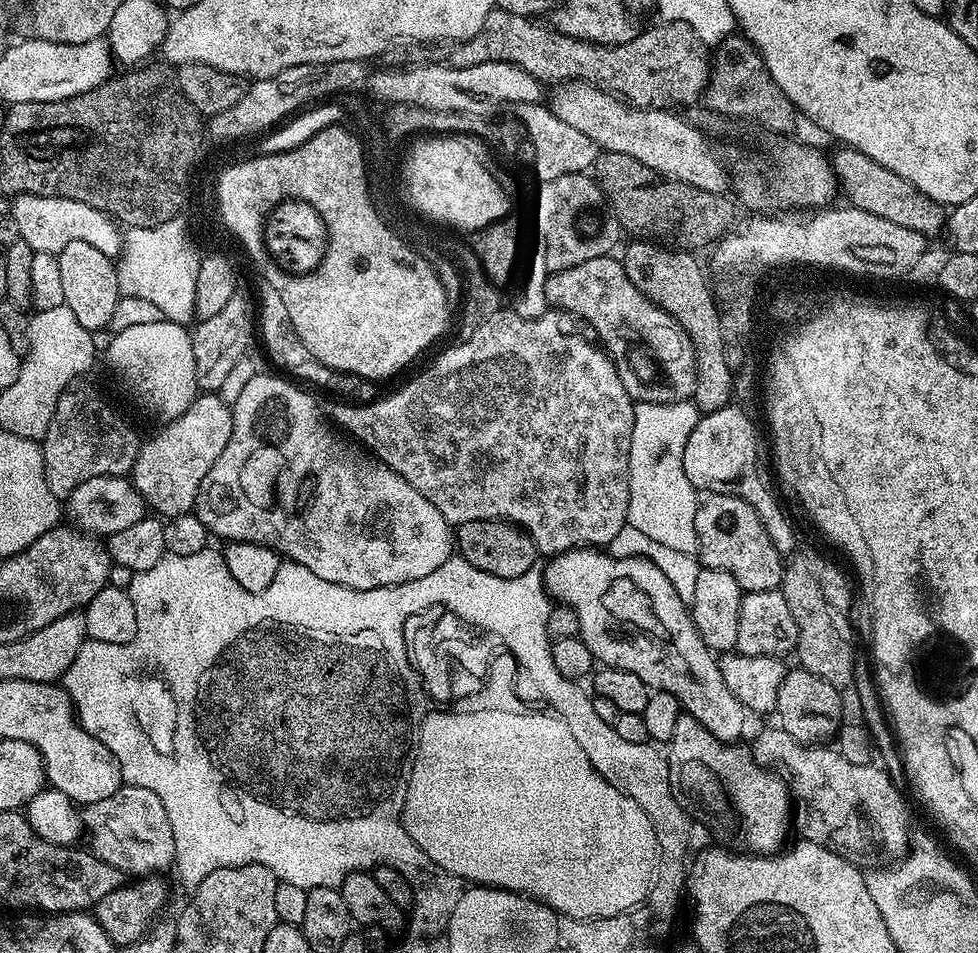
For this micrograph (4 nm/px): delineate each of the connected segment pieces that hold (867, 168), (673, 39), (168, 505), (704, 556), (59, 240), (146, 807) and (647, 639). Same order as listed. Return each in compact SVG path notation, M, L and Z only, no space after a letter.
M840 146L837 149L837 152L834 154L831 153L830 156L832 173L836 175L843 195L844 192L848 195L849 200L847 201L851 204L851 207L861 208L870 214L878 214L878 218L886 218L886 222L895 222L898 226L906 226L906 230L914 230L918 234L922 234L925 238L932 238L932 236L938 234L940 236L945 231L945 205L930 199L926 194L922 194L922 190L918 190L910 182L906 182L906 178L894 174L894 170L886 170L886 166L874 162L874 158L870 158L862 150L847 146Z
M495 7L492 13L486 18L486 22L482 26L482 30L478 30L478 34L474 34L470 38L453 43L451 46L436 46L431 49L431 59L436 62L447 61L449 64L458 66L482 66L482 62L506 62L518 66L522 70L526 70L526 74L530 74L536 80L547 82L549 80L552 86L559 85L561 82L579 82L585 86L591 86L600 89L602 92L611 92L614 96L619 96L621 100L633 104L635 108L668 108L669 106L676 106L672 104L692 104L701 99L704 95L704 87L708 84L708 75L712 72L712 60L710 59L709 45L702 42L702 38L698 38L698 34L694 34L694 30L690 30L690 26L686 26L686 22L660 22L657 28L652 28L641 31L630 42L622 42L621 44L591 44L585 40L578 38L570 38L566 34L559 32L557 28L549 26L547 23L537 22L535 19L527 16L519 16L518 14L510 14L506 10Z
M216 394L197 395L196 401L189 406L186 414L167 421L161 427L164 429L153 440L145 439L141 445L140 453L130 473L130 479L132 485L143 494L145 505L151 511L153 508L154 511L161 512L161 514L156 513L161 517L187 516L195 509L202 478L206 478L206 473L210 470L210 466L214 466L218 454L222 454L222 450L226 450L226 442L230 442L232 410L227 403L224 405L219 400L220 398Z
M712 494L696 510L696 529L700 550L698 559L706 568L726 570L734 574L738 586L745 592L777 590L784 580L785 557L774 546L762 518L742 498Z
M26 194L11 201L10 215L18 222L20 239L25 240L35 252L59 254L70 242L86 242L102 250L102 254L116 258L121 255L124 236L119 223L108 213L86 202L74 202L74 198L50 198Z
M121 786L110 798L87 805L82 812L82 824L87 835L92 835L91 854L129 877L143 878L173 867L174 830L170 830L166 806L149 788Z
M571 548L547 561L548 568L544 572L544 583L549 593L561 605L568 605L577 615L579 637L586 642L593 661L609 668L630 670L630 674L638 674L649 689L669 692L678 698L681 709L694 717L714 738L731 745L744 732L744 716L746 710L734 694L730 694L730 686L722 678L719 659L711 648L702 642L698 630L692 621L689 605L678 598L678 590L670 586L670 578L654 566L652 560L642 556L630 558L614 558L607 551L591 548Z

